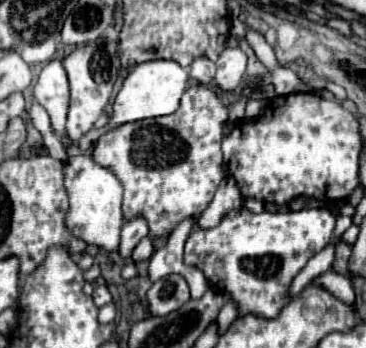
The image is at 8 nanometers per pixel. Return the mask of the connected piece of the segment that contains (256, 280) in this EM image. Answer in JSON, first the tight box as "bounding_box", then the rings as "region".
{"bounding_box":[185,209,335,319],"region":[[[233,209],[213,229],[195,229],[185,243],[185,265],[197,267],[207,277],[209,285],[223,291],[237,309],[239,315],[259,315],[263,319],[275,319],[279,311],[291,301],[289,287],[293,277],[307,265],[307,261],[331,243],[335,229],[335,217],[329,209],[301,209],[289,213],[251,213],[249,209]]]}

